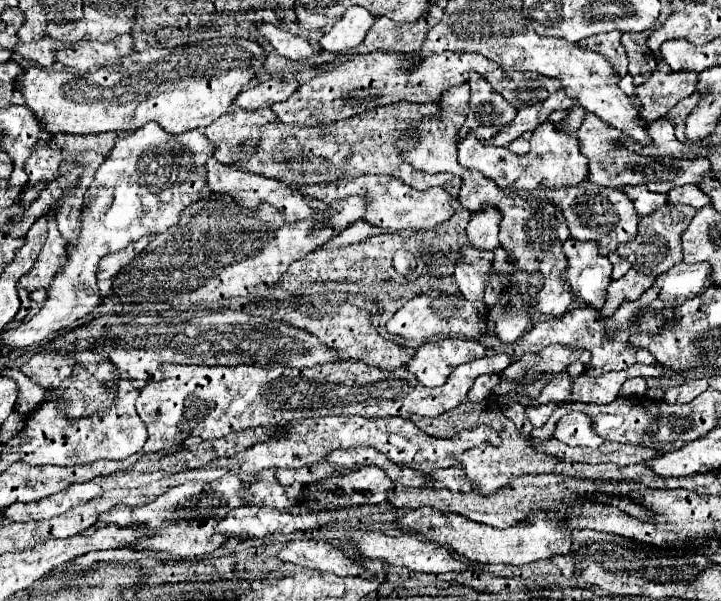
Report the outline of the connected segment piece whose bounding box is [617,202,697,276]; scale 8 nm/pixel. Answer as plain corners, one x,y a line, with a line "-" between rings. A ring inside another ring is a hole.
663,204
655,214
645,216
639,220
639,228
641,228
641,236
635,236
635,240
619,244
617,254
621,258
625,258
635,270
641,270
645,274
653,274
659,276
665,270
669,270
671,266
679,264
683,260
683,252
681,252
681,234
687,230
689,222
695,216
695,208
691,206
681,206
681,204

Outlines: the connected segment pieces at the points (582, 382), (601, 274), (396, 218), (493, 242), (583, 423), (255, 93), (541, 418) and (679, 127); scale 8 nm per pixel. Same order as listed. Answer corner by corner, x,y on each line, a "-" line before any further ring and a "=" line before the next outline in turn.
633,364
627,370
621,372
607,372
605,376
577,376
571,380
571,396
567,402
587,402
587,404
609,404
617,398
619,388
625,380
641,376
641,378
649,378
649,376
661,376
663,374
663,366
653,364
653,366
645,366
645,364
=
573,238
563,244
563,252
567,256
567,270
563,272
563,280
585,304
597,310
603,308
605,290
611,284
609,258
599,254
597,244
579,242
=
337,180
337,182
321,182
321,184
295,184
295,188
309,198
317,198
325,204
347,196
363,196
367,198
363,220
381,226
387,230
421,230
433,228
453,216
451,196
443,188
429,188
429,190
415,190
401,180
=
485,204
485,208
481,208
481,212
471,212
467,236
475,244
475,248
495,250
500,246
499,222
501,222
501,212
497,212
497,208
493,208
493,204
=
569,412
567,416
563,416
557,422
553,438
561,440
567,446
589,446
589,448
597,448
605,442
601,436
593,432
589,416
581,412
=
267,80
261,82
253,88
243,90
233,106
241,106
241,108
263,108
263,106
271,106
275,102
283,102
287,100
295,90
299,88
297,82
285,82
285,80
=
549,402
549,404
533,404
533,406
527,406
527,418
531,420
533,426
541,426
545,424
545,420
549,420
553,408
557,408
561,402
=
693,94
691,98
685,98
685,100
681,100
675,108
671,108
669,112
667,112
667,120
671,120
673,124
675,124
675,132
677,132
677,138
681,140
681,142
689,142
689,138
685,136
685,120
687,120
687,114
689,112
693,112
693,108
697,106
697,102
699,102
699,94

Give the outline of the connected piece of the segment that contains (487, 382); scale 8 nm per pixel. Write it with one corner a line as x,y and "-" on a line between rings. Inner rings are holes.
483,374
483,376
479,376
475,380
475,384
473,384
473,388
469,390
467,400
473,400
473,402
485,400
489,396
491,388
495,388
499,382
501,382
501,376
497,376
497,374

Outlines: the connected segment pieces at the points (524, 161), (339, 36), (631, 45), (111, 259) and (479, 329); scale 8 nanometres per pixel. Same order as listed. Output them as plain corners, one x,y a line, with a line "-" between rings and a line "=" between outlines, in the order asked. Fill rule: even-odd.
551,122
541,124
531,136
531,152
525,156
515,156
507,148
497,146
483,146
475,134
469,134
459,144
459,164
467,170
477,170
485,178
493,180
499,188
515,188
515,190
535,190
539,186
547,188
561,188
573,186
587,178
589,160
579,150
579,138
565,136
565,132
557,130
=
351,6
331,28
331,32
321,38
321,48
329,52
353,52
365,40
375,20
377,18
369,10
361,6
=
625,32
621,36
621,44
625,46
629,58
629,74
633,76
635,86
643,84
657,66
655,54
645,44
647,36
649,32
=
143,238
139,242
133,242
131,246
127,246
125,250
117,252
117,254
109,254
105,256
101,262
99,262
99,268
97,268
97,278
99,280
109,280
113,278
123,266
127,266
145,246
149,244
149,238
=
415,296
409,302
405,302
401,310
395,312
395,316
387,322
387,330
389,334
397,334
401,338
415,338
415,340
427,340
431,336
453,336
453,334
473,340
487,334
485,312
489,310
483,302
469,302
459,296
439,296
439,298

